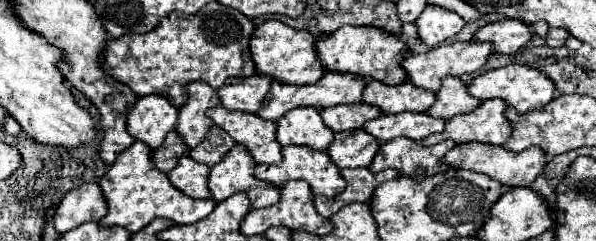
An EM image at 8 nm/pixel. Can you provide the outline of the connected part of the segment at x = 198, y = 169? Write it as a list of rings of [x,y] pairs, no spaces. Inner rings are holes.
[[[181,156],[177,160],[177,166],[167,172],[167,178],[189,198],[211,198],[207,190],[207,174],[209,166],[193,162],[193,158],[189,156]]]

